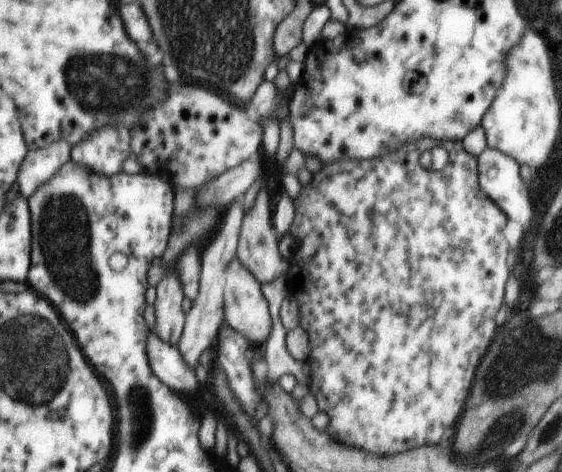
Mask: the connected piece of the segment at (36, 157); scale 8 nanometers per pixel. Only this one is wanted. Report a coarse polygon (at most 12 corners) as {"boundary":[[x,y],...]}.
{"boundary":[[60,140],[26,157],[22,193],[42,183],[73,160],[74,145]]}

